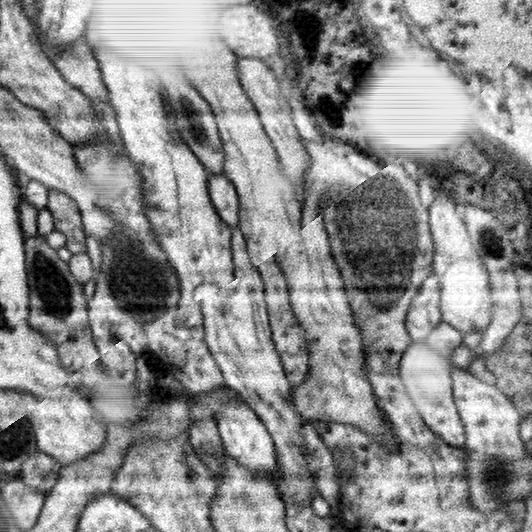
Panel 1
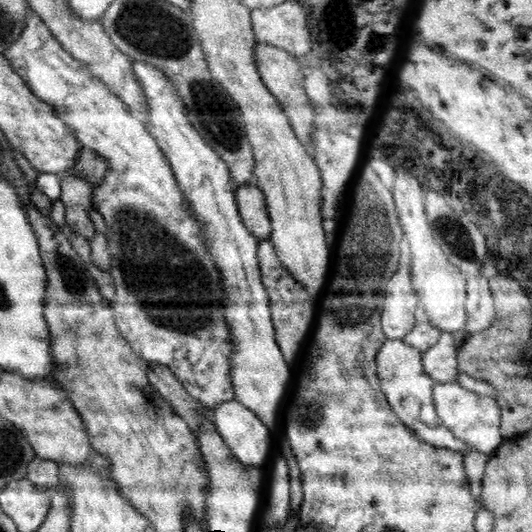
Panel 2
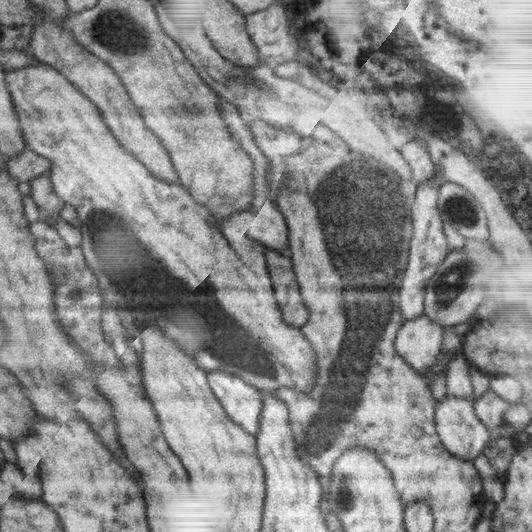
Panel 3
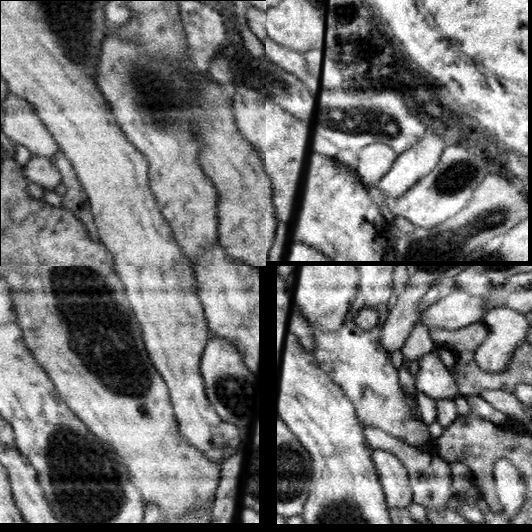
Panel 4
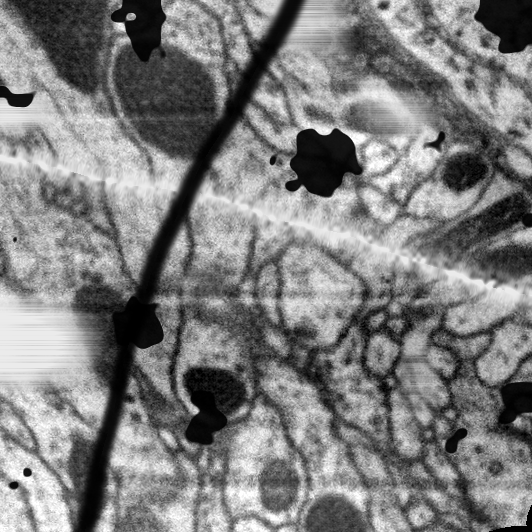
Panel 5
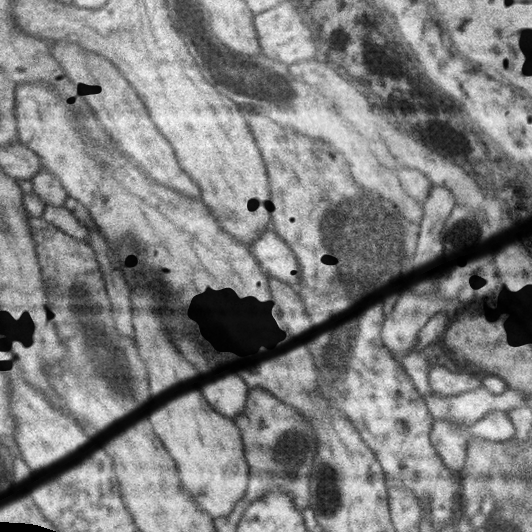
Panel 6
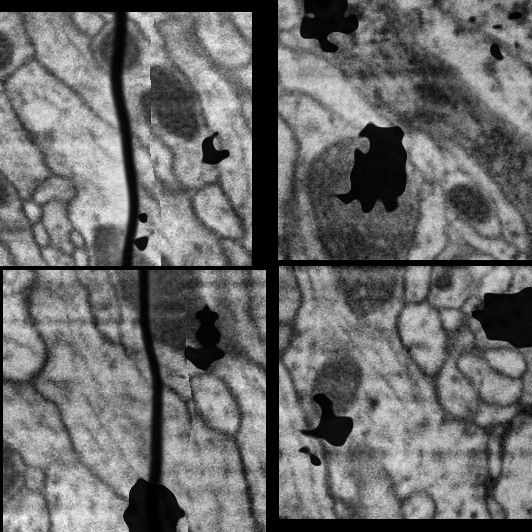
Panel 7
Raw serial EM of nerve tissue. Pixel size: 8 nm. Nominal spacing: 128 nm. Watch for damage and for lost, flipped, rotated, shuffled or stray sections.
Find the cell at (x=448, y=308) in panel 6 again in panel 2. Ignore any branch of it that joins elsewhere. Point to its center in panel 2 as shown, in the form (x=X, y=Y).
(x=407, y=387)

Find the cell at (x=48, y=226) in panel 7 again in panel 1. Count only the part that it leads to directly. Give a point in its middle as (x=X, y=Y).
(x=66, y=215)

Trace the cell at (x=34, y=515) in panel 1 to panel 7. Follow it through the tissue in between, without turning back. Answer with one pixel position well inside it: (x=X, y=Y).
(x=26, y=516)

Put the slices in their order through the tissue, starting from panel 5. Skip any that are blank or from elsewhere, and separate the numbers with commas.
5, 4, 6, 3, 7, 2, 1

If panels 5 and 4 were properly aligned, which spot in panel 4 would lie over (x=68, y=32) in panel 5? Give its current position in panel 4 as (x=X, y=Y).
(x=72, y=31)

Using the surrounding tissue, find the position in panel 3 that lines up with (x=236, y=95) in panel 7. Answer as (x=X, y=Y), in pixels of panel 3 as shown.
(x=253, y=110)

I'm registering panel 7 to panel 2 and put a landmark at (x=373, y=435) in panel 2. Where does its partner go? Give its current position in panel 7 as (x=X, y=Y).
(x=399, y=408)

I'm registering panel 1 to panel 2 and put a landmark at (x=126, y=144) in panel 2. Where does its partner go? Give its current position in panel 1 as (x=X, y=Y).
(x=104, y=149)

